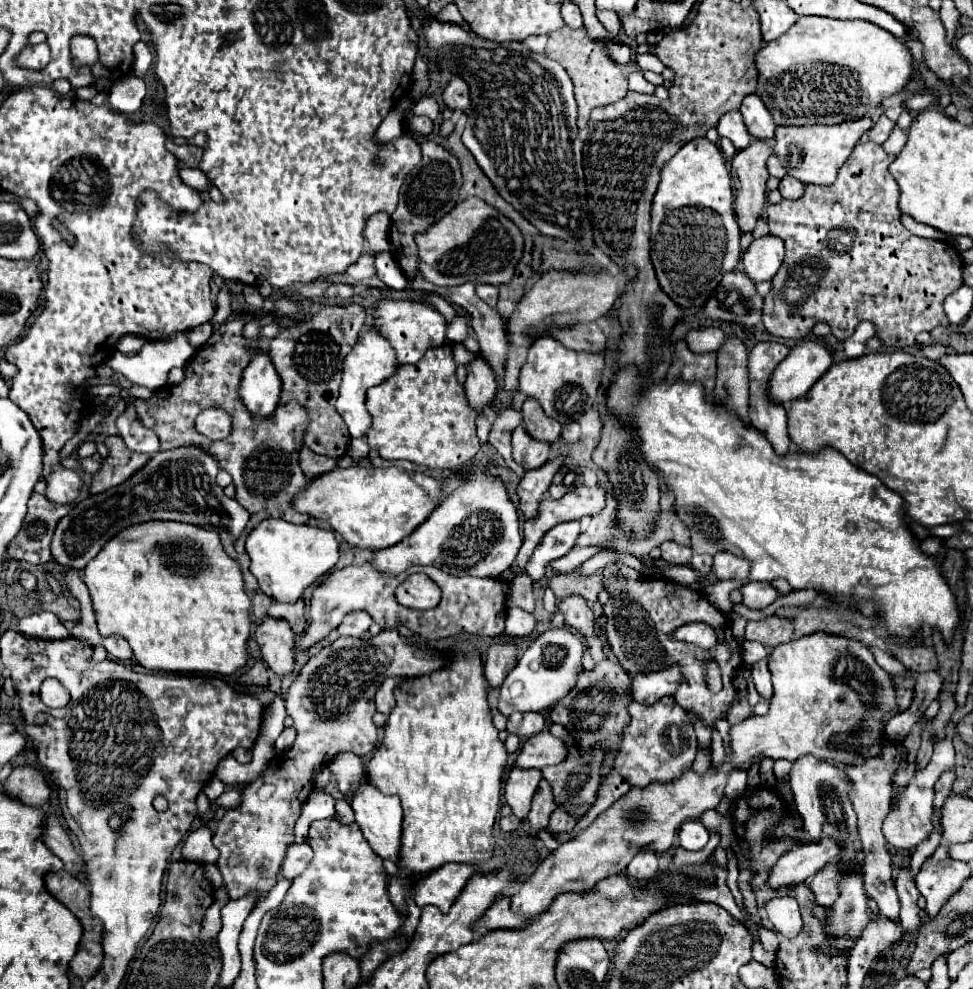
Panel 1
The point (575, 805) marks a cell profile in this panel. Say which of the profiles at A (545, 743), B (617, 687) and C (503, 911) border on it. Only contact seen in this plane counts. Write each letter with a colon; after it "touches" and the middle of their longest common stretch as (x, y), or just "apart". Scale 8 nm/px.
A: touches (557, 763)
B: touches (592, 750)
C: apart

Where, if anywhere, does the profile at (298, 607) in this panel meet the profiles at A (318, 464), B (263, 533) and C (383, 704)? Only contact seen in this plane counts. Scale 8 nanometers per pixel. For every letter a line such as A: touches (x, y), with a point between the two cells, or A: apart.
A: apart
B: touches (286, 601)
C: apart

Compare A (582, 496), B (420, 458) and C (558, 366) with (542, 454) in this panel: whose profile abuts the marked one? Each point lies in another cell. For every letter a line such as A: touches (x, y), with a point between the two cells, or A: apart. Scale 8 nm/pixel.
A: apart
B: apart
C: apart

